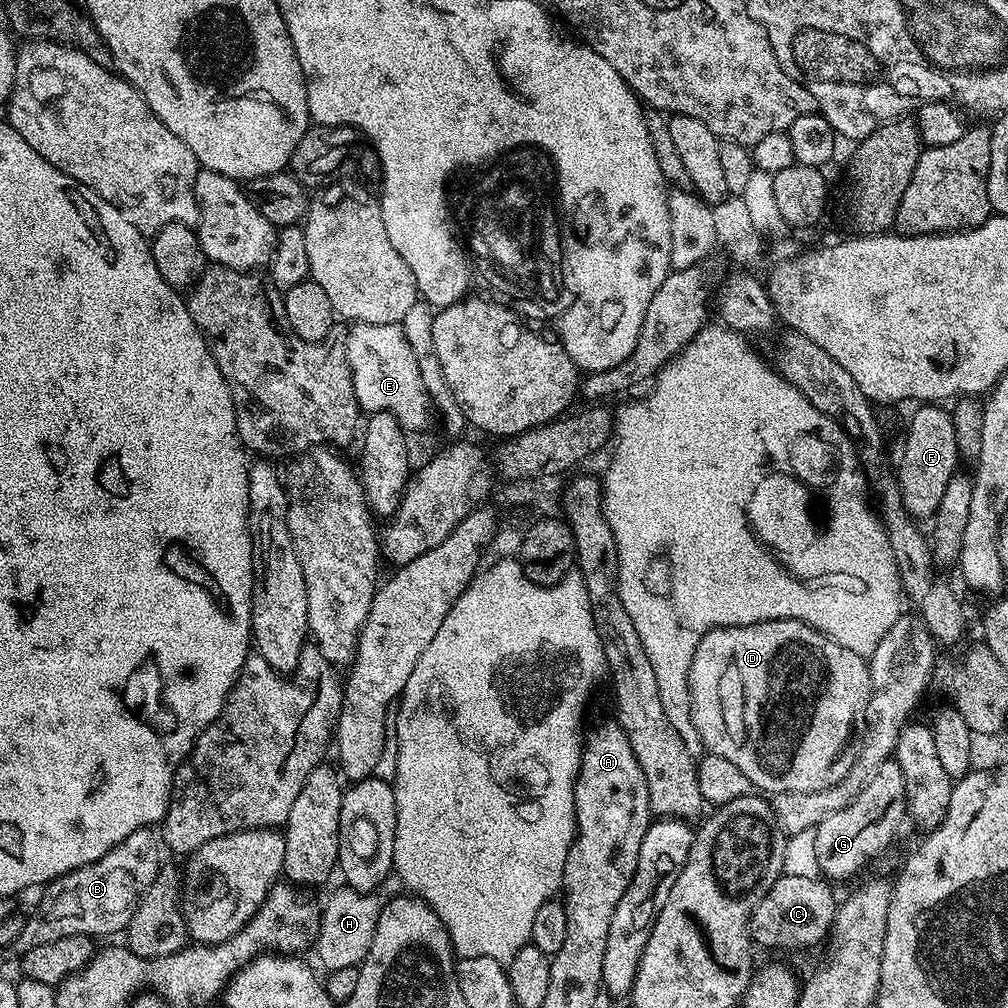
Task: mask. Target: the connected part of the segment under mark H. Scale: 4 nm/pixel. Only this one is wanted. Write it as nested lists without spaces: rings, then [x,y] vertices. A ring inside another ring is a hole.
[[[343,890],[344,892],[336,892],[325,903],[322,908],[322,917],[320,919],[320,935],[316,938],[314,945],[314,953],[320,959],[320,964],[324,970],[328,972],[337,972],[343,968],[356,968],[368,955],[369,948],[373,947],[374,938],[377,939],[378,933],[376,923],[380,917],[381,901],[376,901],[375,895],[367,892],[353,892],[351,890]]]

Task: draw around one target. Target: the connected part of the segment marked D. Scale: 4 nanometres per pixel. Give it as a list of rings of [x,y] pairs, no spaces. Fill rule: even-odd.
[[[764,620],[761,624],[747,624],[741,628],[711,628],[700,639],[694,650],[692,669],[689,672],[689,694],[692,696],[692,718],[697,728],[699,743],[705,744],[708,752],[718,754],[729,762],[734,762],[742,774],[746,774],[749,785],[761,793],[779,794],[781,792],[819,792],[829,787],[832,776],[832,763],[840,756],[840,748],[832,744],[836,740],[835,724],[844,724],[852,715],[863,713],[872,692],[869,661],[865,657],[854,654],[854,650],[846,650],[846,646],[838,646],[829,636],[824,636],[808,624],[800,620]],[[813,724],[820,737],[812,741],[808,737],[808,727]]]

